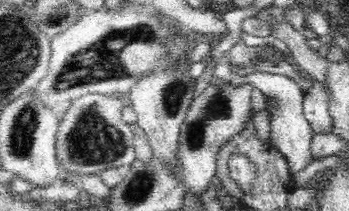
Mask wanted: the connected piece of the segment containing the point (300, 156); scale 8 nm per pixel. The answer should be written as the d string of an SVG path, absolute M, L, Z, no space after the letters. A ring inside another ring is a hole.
M247 71L246 82L254 84L254 87L259 88L262 94L269 98L271 109L269 116L271 116L271 138L272 143L276 149L288 161L289 171L291 176L295 172L302 170L313 158L312 151L312 136L314 132L311 130L308 119L303 115L303 100L304 93L300 86L290 77L284 75L277 75L272 73L260 73Z

